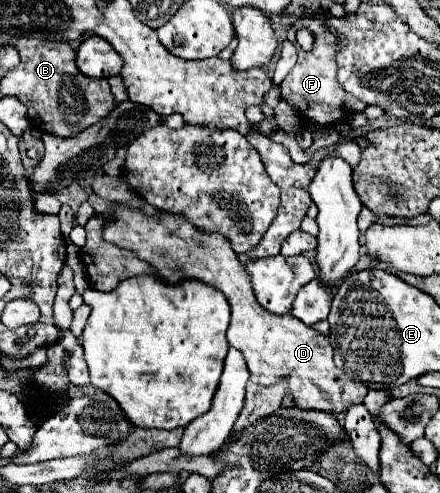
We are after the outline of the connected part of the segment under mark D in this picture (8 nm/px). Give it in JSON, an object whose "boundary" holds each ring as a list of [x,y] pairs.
{"boundary":[[[116,205],[114,215],[106,217],[102,237],[120,249],[136,253],[142,261],[148,261],[170,283],[180,281],[182,277],[194,277],[220,289],[232,307],[228,343],[244,355],[254,383],[274,385],[280,377],[290,377],[288,393],[300,409],[340,413],[350,405],[364,401],[368,387],[352,381],[334,365],[332,345],[326,335],[314,331],[292,315],[272,315],[258,305],[248,273],[220,233],[204,233],[178,213],[158,211],[158,217],[154,217],[144,215],[142,209]]]}

